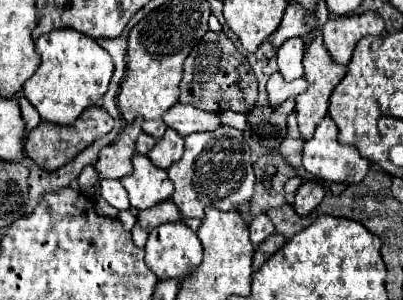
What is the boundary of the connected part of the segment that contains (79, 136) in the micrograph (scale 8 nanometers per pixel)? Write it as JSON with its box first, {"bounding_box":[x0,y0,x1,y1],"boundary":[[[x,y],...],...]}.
{"bounding_box":[25,106,113,172],"boundary":[[[91,106],[91,108],[83,110],[83,114],[69,126],[59,126],[59,124],[43,120],[27,136],[25,148],[27,148],[29,158],[33,158],[37,162],[37,166],[41,166],[47,172],[53,172],[53,170],[59,170],[63,164],[71,162],[81,150],[91,146],[97,138],[105,136],[111,128],[113,128],[113,118],[107,114],[107,110],[103,110],[101,106]]]}

